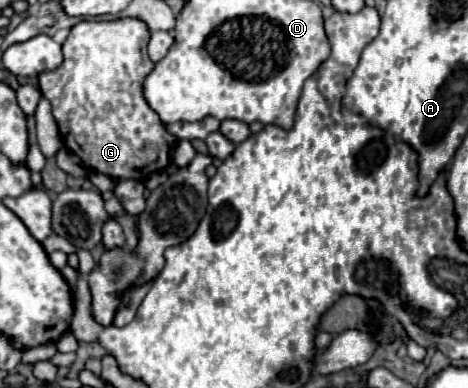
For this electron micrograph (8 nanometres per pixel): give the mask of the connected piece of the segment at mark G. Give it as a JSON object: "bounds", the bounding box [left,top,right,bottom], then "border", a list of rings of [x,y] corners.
{"bounds":[39,17,177,181],"border":[[[135,17],[117,21],[81,21],[71,29],[67,41],[63,43],[63,63],[55,71],[39,75],[41,93],[53,107],[65,147],[73,151],[89,169],[109,175],[113,181],[145,181],[151,173],[167,169],[171,163],[171,147],[177,141],[165,131],[157,113],[143,99],[143,81],[153,71],[153,61],[147,57],[147,41],[149,29]]]}

